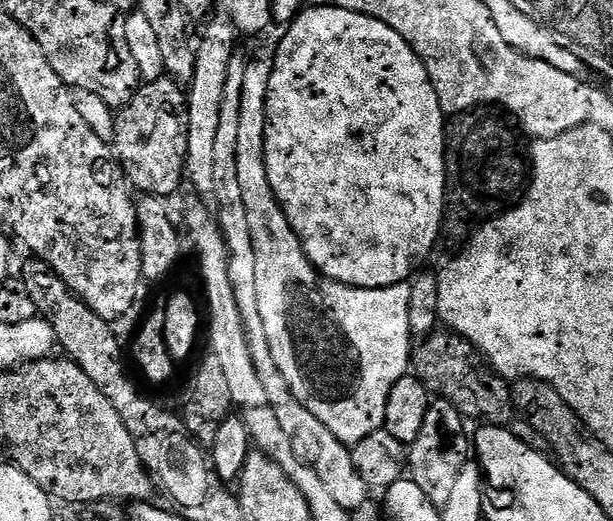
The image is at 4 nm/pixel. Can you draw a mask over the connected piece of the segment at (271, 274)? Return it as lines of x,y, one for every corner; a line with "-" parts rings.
252,60
245,71
245,91
241,91
241,123
237,138
237,183
241,183
241,196
245,199
245,215
249,215
249,231
253,234
253,255
257,255
257,307
261,307
261,320
265,323
265,339
269,339
269,351
273,351
273,360
281,375
285,375
285,383
293,391
296,401
300,401
337,439
342,445
354,447
365,439
365,435
373,435
373,431
385,426
385,407
389,403
389,391
405,376
413,365
413,338
409,331
409,295
410,284
394,285
388,289
354,289
345,283
331,281
316,269
315,264
308,259
303,250
303,245
297,239
289,219
283,208
277,203
273,195
273,187
269,187
269,175
265,167
265,123
267,122
267,96
269,95
269,75
272,62

